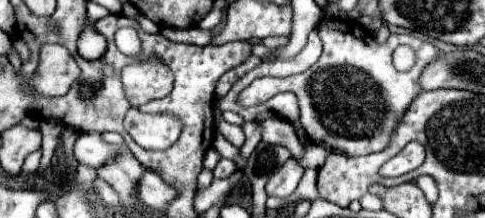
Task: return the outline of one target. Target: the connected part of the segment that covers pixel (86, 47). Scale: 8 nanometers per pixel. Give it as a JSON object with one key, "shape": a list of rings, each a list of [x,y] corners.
{"shape":[[[85,30],[79,38],[79,54],[85,60],[99,60],[103,58],[103,54],[107,52],[107,40],[93,32],[93,30]]]}

